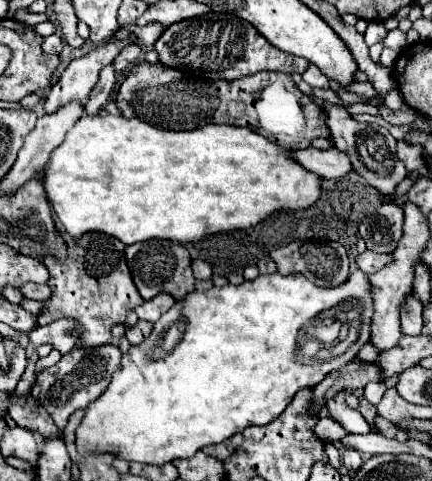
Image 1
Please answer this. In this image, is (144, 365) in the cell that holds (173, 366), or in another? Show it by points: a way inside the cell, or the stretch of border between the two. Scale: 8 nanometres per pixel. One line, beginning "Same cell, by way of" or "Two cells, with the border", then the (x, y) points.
Same cell, by way of (160, 368)

